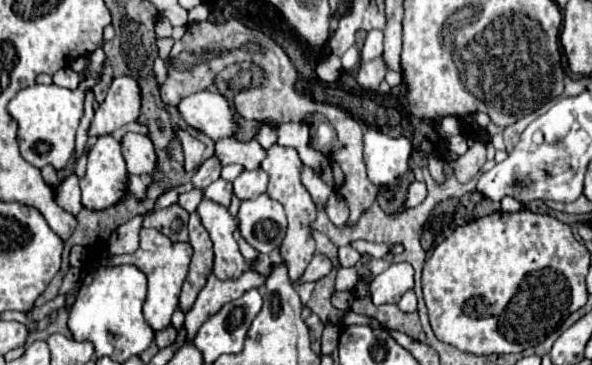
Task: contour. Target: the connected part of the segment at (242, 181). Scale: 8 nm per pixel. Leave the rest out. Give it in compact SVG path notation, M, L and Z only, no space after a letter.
M253 170L253 172L241 172L233 180L233 192L239 200L253 200L267 188L267 172L265 170Z

